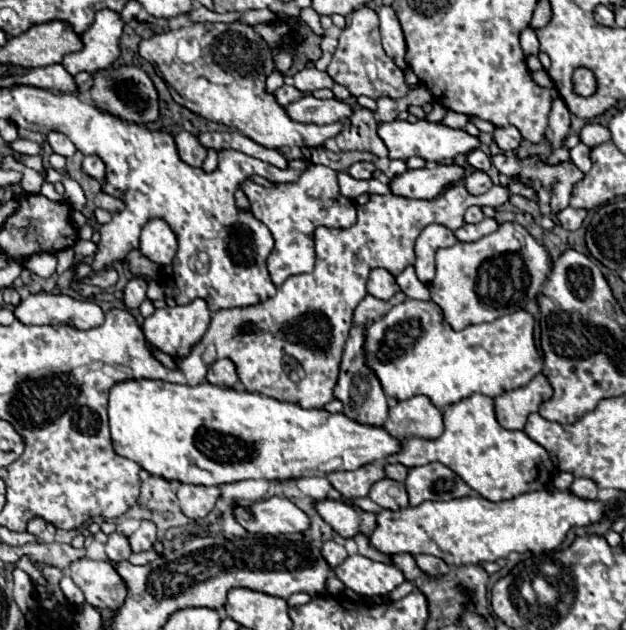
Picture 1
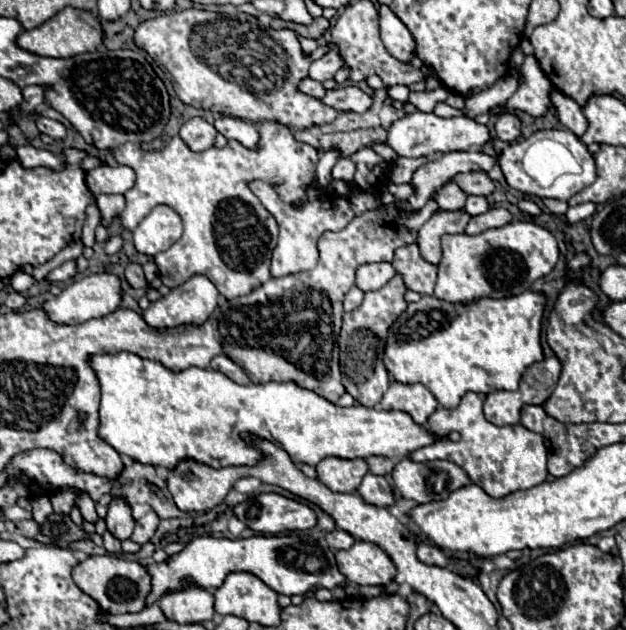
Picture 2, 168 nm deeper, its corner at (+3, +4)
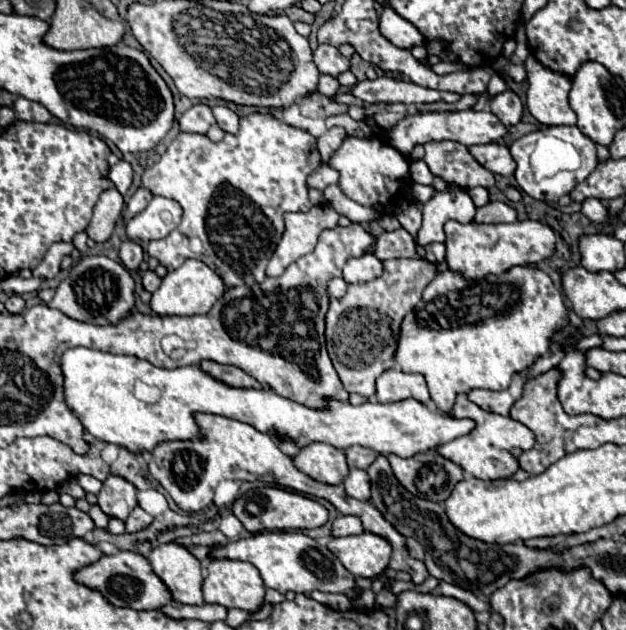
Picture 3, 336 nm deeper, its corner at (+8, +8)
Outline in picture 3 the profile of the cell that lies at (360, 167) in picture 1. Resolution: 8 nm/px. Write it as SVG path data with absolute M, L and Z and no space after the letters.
M322 164L320 168L316 168L316 170L308 176L308 186L318 188L318 190L324 190L326 186L336 184L338 178L340 178L338 170L334 170L334 168L328 166L328 164Z

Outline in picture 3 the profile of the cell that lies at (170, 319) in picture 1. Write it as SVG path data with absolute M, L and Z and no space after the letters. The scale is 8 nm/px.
M186 260L178 270L166 274L166 278L162 280L160 288L152 294L150 300L150 308L158 314L158 316L194 316L194 314L206 314L214 302L222 296L224 292L224 284L220 280L220 276L210 270L204 262L200 260Z

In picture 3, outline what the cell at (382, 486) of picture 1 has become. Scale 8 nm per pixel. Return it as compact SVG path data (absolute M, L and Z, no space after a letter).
M352 468L348 478L344 480L344 490L348 496L356 500L370 500L370 478L364 470Z

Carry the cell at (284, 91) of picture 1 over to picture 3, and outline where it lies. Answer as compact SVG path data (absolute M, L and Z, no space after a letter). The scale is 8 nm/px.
M320 76L320 80L318 80L318 92L320 94L324 94L324 96L334 96L336 92L338 92L338 88L340 88L340 84L336 82L336 78L332 78L332 76Z

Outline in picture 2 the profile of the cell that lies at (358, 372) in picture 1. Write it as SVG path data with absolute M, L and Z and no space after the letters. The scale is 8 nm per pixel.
M395 274L381 290L365 292L363 304L357 310L343 314L343 328L339 336L343 386L359 404L367 408L375 408L381 396L389 388L389 372L385 370L385 364L381 362L381 358L385 352L385 338L389 334L389 326L397 320L397 316L407 306L403 298L405 292L407 292L407 286L401 274Z

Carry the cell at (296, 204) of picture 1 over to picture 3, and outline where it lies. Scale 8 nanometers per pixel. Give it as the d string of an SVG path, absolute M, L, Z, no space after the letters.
M314 206L308 212L284 214L286 230L280 244L274 250L274 256L266 268L268 276L280 276L292 262L300 256L310 254L316 248L316 240L322 230L334 228L338 224L338 212L328 206Z

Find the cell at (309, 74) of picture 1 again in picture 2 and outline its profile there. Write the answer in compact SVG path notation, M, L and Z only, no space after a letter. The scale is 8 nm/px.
M337 46L329 48L327 56L315 60L309 68L309 78L313 80L319 80L319 82L325 82L329 78L335 76L335 72L343 66L345 62L341 62L341 54L337 54Z

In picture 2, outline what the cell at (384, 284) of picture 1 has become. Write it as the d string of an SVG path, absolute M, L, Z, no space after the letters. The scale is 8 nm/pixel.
M379 262L379 264L363 264L357 268L355 274L355 286L363 292L371 292L371 290L379 290L381 286L385 286L385 282L389 282L395 276L395 270L389 262Z

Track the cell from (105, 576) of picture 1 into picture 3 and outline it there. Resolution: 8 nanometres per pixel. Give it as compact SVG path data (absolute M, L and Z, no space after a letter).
M120 550L120 552L110 554L110 556L104 554L98 562L76 570L74 580L88 586L88 588L92 588L92 590L98 590L110 604L120 606L120 608L156 610L156 608L172 602L172 596L170 596L168 588L152 572L150 562L144 556L140 556L136 552L128 552L128 550Z

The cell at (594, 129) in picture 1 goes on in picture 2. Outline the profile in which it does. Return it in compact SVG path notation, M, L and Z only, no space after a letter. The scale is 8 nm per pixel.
M553 88L551 90L551 104L557 112L557 118L559 122L569 128L571 132L575 132L577 136L583 136L585 130L587 130L587 120L581 112L581 106L577 102L573 102L573 98L561 94L561 90Z

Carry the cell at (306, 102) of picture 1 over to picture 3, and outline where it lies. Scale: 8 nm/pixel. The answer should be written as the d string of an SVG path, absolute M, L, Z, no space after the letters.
M382 76L376 80L364 80L354 84L350 88L350 94L360 98L366 104L390 104L390 102L402 102L402 104L420 104L420 102L458 102L460 96L452 92L442 90L428 90L424 86L416 86L408 80L394 80L390 76Z

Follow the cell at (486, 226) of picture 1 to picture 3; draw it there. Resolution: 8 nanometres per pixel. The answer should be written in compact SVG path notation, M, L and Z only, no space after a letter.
M488 202L486 206L476 210L474 222L514 222L516 210L504 202Z

